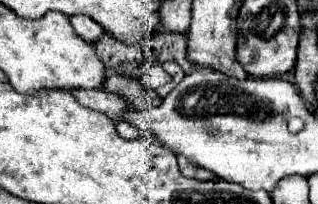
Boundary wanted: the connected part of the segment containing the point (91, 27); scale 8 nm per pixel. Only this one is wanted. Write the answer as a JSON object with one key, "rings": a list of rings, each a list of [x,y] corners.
{"rings":[[[70,16],[70,22],[72,22],[76,34],[88,42],[96,42],[100,36],[104,36],[104,30],[98,26],[98,22],[94,22],[88,16]]]}

